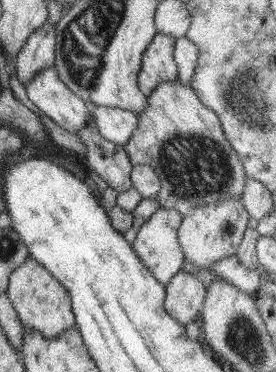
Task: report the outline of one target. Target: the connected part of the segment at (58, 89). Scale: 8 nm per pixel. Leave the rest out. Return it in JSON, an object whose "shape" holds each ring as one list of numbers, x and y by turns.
{"shape":[[55,65,36,72,36,75,33,75,32,79,29,79,29,82,25,85,25,89,29,100,67,132,78,133,81,127,89,125,88,105,60,79]]}

